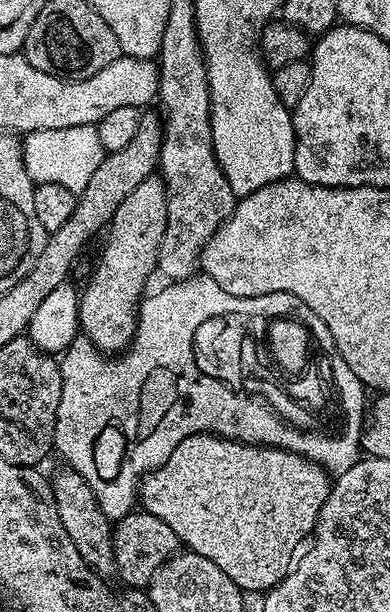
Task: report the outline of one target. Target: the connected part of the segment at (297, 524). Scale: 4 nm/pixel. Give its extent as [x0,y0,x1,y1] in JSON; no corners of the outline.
[137,432,333,594]

